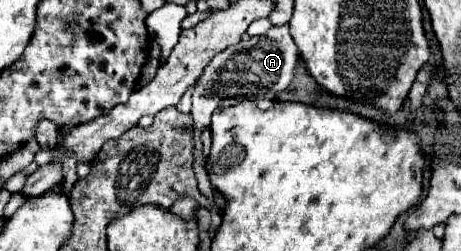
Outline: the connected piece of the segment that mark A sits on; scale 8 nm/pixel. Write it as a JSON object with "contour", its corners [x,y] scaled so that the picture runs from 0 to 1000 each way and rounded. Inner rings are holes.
{"contour":[[[590,104],[577,143],[564,151],[538,151],[521,159],[508,183],[495,183],[477,215],[469,215],[456,255],[438,279],[430,327],[425,327],[425,367],[416,367],[416,470],[421,470],[421,622],[419,669],[430,733],[430,753],[458,805],[453,841],[458,849],[458,912],[469,916],[477,900],[482,869],[475,821],[466,809],[456,717],[445,669],[440,629],[440,578],[436,566],[438,522],[456,502],[456,462],[464,438],[482,422],[486,390],[555,390],[555,382],[586,382],[599,367],[612,367],[625,351],[625,335],[638,311],[638,271],[646,255],[646,191],[633,167],[633,143],[625,127],[625,104]]]}

